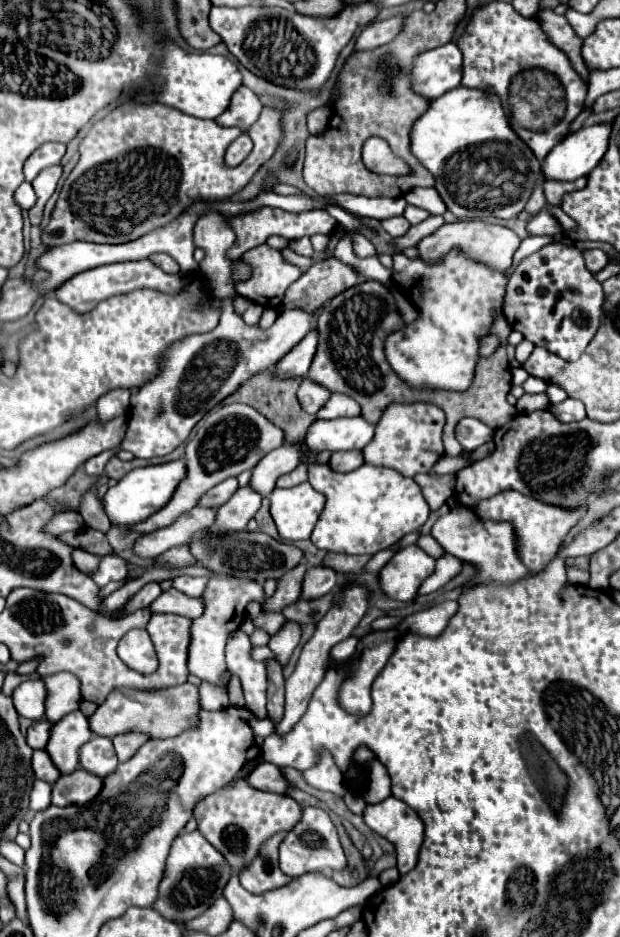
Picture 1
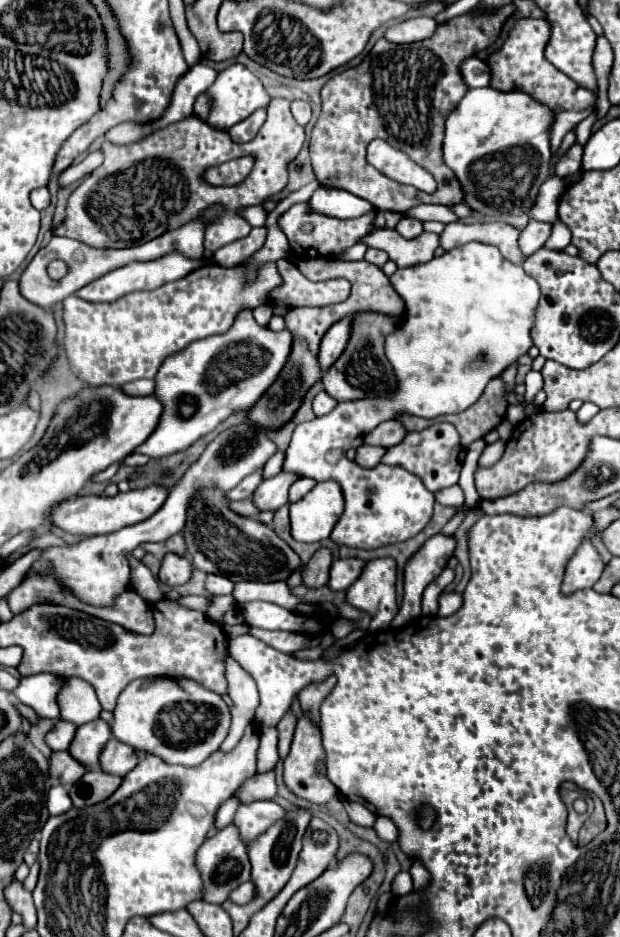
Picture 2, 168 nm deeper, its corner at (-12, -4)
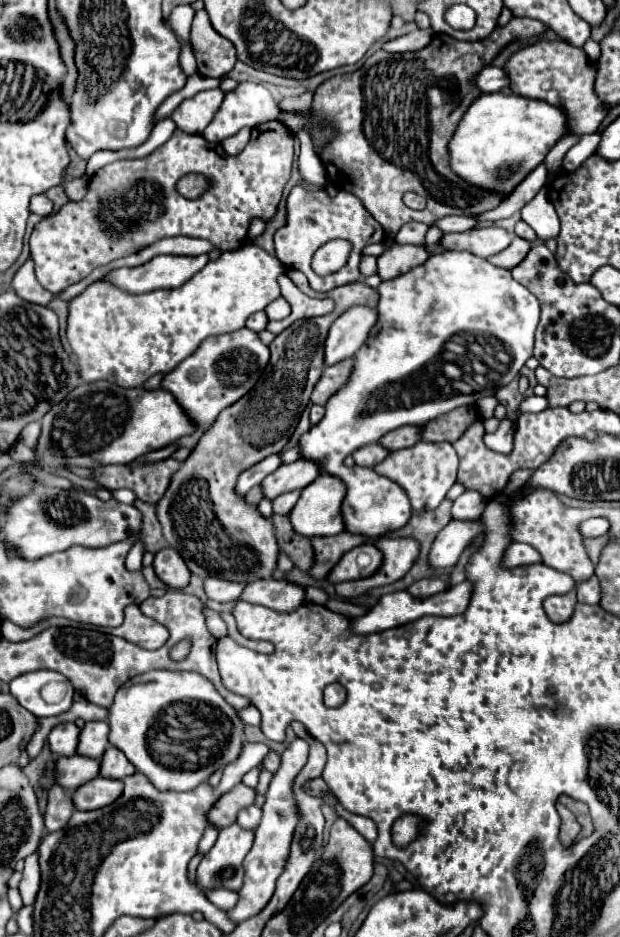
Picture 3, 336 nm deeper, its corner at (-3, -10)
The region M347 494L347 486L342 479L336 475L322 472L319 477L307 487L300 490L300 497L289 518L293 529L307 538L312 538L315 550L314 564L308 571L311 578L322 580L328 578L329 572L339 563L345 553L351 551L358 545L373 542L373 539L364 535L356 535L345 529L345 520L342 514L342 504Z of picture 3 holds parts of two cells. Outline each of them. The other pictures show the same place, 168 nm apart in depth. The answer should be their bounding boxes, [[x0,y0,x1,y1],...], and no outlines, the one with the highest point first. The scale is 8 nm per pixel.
[[289,472,347,538],[308,530,373,580]]

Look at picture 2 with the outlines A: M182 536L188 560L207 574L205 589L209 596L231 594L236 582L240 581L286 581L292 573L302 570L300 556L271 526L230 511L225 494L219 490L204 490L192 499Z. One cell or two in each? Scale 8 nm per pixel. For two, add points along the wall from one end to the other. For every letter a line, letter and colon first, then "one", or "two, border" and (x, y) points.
A: two, border (207, 574), (219, 574), (231, 579), (235, 583)

